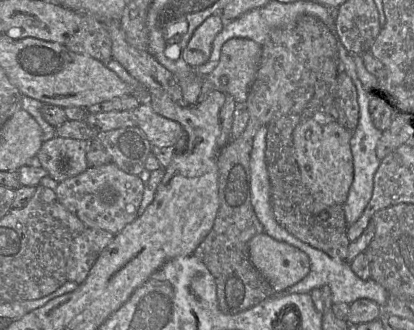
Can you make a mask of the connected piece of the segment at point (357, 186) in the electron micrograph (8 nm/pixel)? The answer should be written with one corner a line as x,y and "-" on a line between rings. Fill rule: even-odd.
335,36
336,44
338,45
338,53
340,62
342,63
343,71
345,71
351,80
353,81
358,94
358,104
360,107
360,118
359,123
355,131
352,133
352,138
350,141
351,151
354,161
354,180
350,187
348,197
344,203
344,211
346,216
346,221
348,227
354,224
362,215
369,201
371,200
373,194
374,186
374,175
379,168
381,160
378,159
376,154
377,143
382,136
382,131
377,129
372,121
372,117
369,110
369,102
372,97
372,94
369,94
365,91
361,81
357,76
356,65
354,62
353,54
346,50
346,48
341,43
338,36

